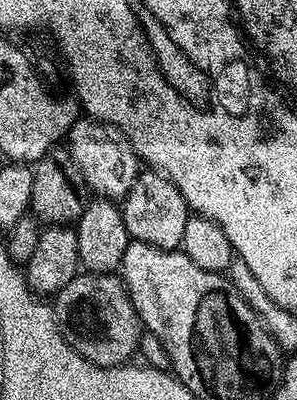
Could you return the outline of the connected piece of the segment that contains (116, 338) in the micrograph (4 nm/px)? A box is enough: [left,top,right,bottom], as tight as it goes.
[55,272,143,369]

